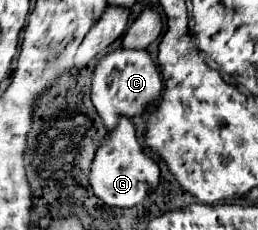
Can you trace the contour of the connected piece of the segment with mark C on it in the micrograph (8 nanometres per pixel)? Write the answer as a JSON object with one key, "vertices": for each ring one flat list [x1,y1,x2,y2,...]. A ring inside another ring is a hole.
{"vertices":[[116,48,96,64,90,98,106,128,114,128,114,122,118,122,120,116,126,118,142,116,146,112,146,106,152,100,158,100,160,92,162,92,162,80,148,50]]}

